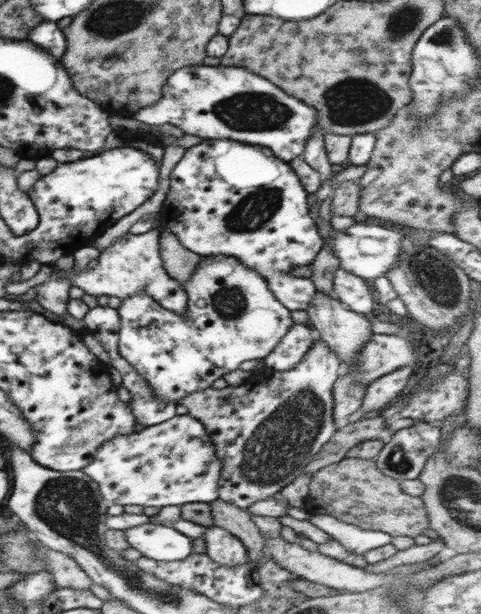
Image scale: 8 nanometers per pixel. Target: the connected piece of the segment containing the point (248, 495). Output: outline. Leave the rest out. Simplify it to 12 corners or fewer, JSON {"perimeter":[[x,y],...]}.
{"perimeter":[[339,356],[179,400],[221,460],[220,499],[273,498],[338,430]]}

